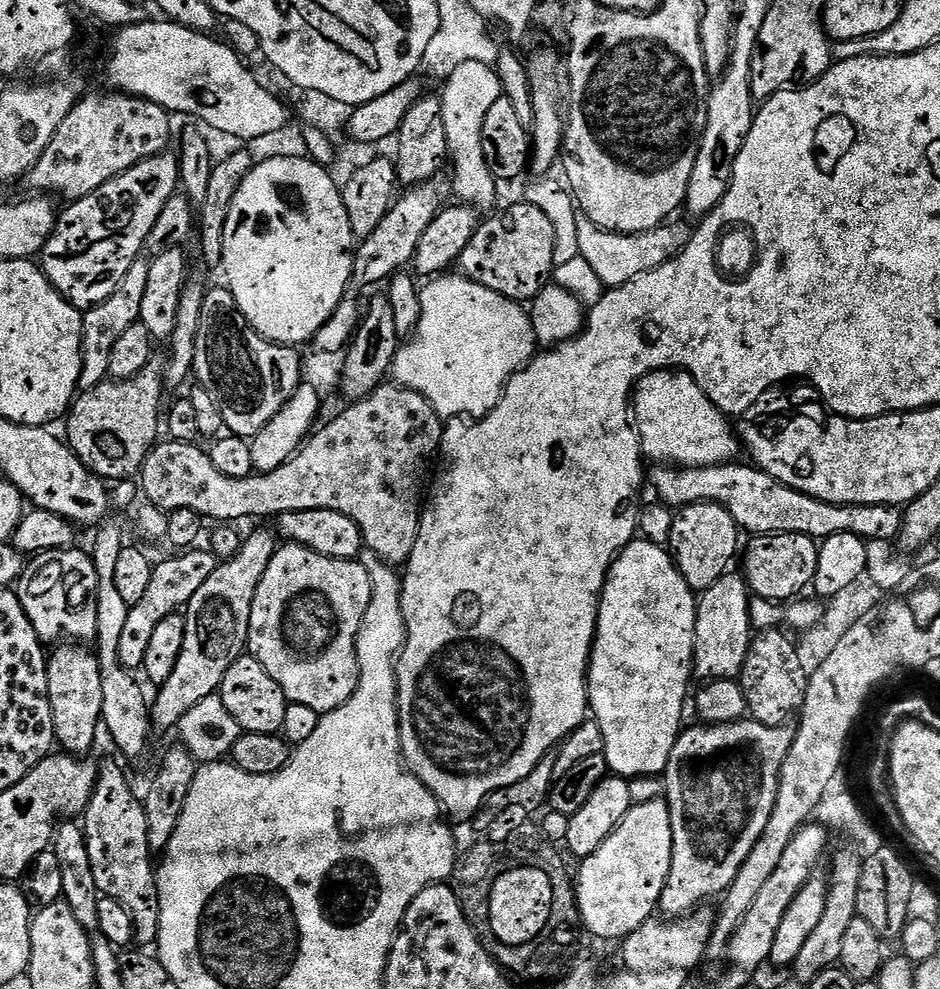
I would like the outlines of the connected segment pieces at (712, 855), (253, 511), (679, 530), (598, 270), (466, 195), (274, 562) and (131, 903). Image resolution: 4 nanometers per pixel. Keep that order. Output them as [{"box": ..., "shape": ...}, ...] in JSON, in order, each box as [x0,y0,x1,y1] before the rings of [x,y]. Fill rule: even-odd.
[{"box":[659,718,792,918],"shape":[[[741,718],[729,724],[705,724],[700,728],[685,727],[670,750],[666,770],[662,773],[664,792],[670,810],[672,827],[672,861],[666,886],[660,895],[659,911],[665,917],[676,918],[701,907],[711,896],[719,897],[734,882],[742,862],[754,850],[774,808],[780,767],[792,745],[791,727],[779,724],[766,726],[751,718]]]},{"box":[138,382,444,566],"shape":[[[385,382],[380,387],[375,388],[365,400],[358,400],[347,405],[345,412],[340,412],[333,418],[329,424],[321,423],[309,435],[308,439],[300,446],[300,451],[295,452],[291,458],[282,466],[278,466],[278,470],[273,472],[261,472],[253,474],[246,478],[226,478],[226,474],[222,474],[218,470],[218,466],[214,466],[211,455],[207,451],[204,452],[195,443],[177,444],[175,442],[157,443],[151,454],[144,460],[138,473],[138,487],[142,493],[143,499],[154,507],[158,507],[164,513],[173,512],[174,510],[194,510],[201,518],[212,519],[212,522],[238,522],[236,520],[248,520],[251,516],[272,516],[279,518],[283,512],[297,512],[298,510],[338,510],[338,514],[346,514],[346,518],[354,518],[354,522],[359,526],[360,533],[364,539],[364,547],[367,551],[373,552],[378,558],[382,558],[388,564],[393,566],[407,565],[410,554],[414,550],[414,542],[418,542],[418,530],[420,529],[420,514],[422,505],[426,500],[426,484],[424,488],[424,479],[428,476],[428,467],[432,464],[432,459],[437,459],[440,450],[440,440],[444,437],[444,424],[442,418],[434,410],[434,406],[430,406],[430,402],[426,402],[426,398],[422,398],[422,394],[418,394],[409,388],[401,388],[395,382]]]},{"box":[666,504,742,594],"shape":[[[691,504],[673,515],[666,547],[682,578],[686,578],[693,592],[699,594],[714,586],[718,578],[729,575],[731,568],[728,567],[735,556],[737,559],[738,549],[741,547],[740,536],[742,537],[741,529],[736,527],[734,518],[730,518],[721,504]]]},{"box":[576,212,694,287],"shape":[[[576,212],[579,257],[592,270],[593,274],[604,283],[605,287],[616,287],[638,274],[648,273],[652,269],[672,259],[689,244],[694,231],[693,225],[674,220],[660,225],[654,231],[638,232],[626,235],[621,232],[607,232],[597,224],[590,222],[584,212]]]},{"box":[440,62,502,210],"shape":[[[464,62],[447,76],[444,85],[446,86],[440,96],[440,105],[442,106],[442,126],[446,126],[446,138],[448,139],[450,172],[451,168],[453,172],[450,188],[459,203],[483,210],[495,202],[498,182],[494,174],[490,174],[490,166],[486,166],[486,154],[482,154],[482,121],[486,119],[487,112],[494,107],[494,102],[498,102],[502,94],[500,79],[493,66],[483,65],[482,62]]]},{"box":[247,543,371,714],"shape":[[[285,543],[277,547],[270,558],[270,566],[266,566],[266,574],[262,574],[262,582],[256,587],[254,606],[250,610],[247,651],[262,662],[262,670],[282,686],[289,704],[310,706],[310,710],[330,714],[347,702],[358,686],[356,639],[371,597],[370,574],[366,574],[356,560],[326,558],[300,544]]]},{"box":[82,760,160,945],"shape":[[[112,760],[101,763],[96,769],[94,794],[84,807],[82,827],[86,846],[90,850],[90,870],[94,870],[97,893],[118,902],[118,906],[130,914],[137,945],[155,945],[160,930],[160,903],[154,853],[146,834],[144,801],[138,792],[136,796],[127,774]]]}]

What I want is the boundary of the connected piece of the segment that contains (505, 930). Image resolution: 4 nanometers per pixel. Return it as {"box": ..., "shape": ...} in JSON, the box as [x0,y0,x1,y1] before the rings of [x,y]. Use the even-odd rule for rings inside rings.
{"box":[488,866,554,948],"shape":[[[513,866],[494,882],[490,894],[488,925],[501,945],[517,948],[542,934],[554,902],[552,878],[540,866]]]}

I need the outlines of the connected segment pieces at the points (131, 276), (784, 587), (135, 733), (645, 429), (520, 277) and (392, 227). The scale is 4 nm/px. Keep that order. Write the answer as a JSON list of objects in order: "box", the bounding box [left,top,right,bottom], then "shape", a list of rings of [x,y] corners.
[{"box":[80,258,151,390],"shape":[[[141,258],[126,270],[126,278],[118,282],[118,290],[106,298],[106,302],[96,304],[83,313],[82,322],[82,374],[80,375],[80,388],[87,390],[103,384],[109,379],[110,353],[118,342],[119,336],[130,326],[140,323],[142,314],[142,297],[146,295],[146,282],[150,275],[151,259]]]},{"box":[742,534,818,602],"shape":[[[778,534],[777,536],[752,536],[742,552],[744,583],[752,596],[773,602],[788,602],[799,597],[804,587],[813,583],[818,569],[818,544],[802,534]]]},{"box":[93,548,152,758],"shape":[[[116,548],[116,554],[114,558],[110,560],[100,560],[100,558],[93,558],[95,562],[95,570],[98,574],[98,609],[97,609],[97,625],[95,645],[98,646],[96,649],[96,657],[99,662],[99,672],[102,674],[102,698],[103,698],[103,714],[101,721],[103,727],[107,728],[113,742],[118,746],[119,750],[130,758],[136,758],[143,754],[148,744],[148,734],[152,732],[151,727],[151,715],[150,706],[148,703],[148,697],[146,698],[141,686],[136,682],[133,673],[129,672],[129,669],[124,668],[120,664],[118,658],[118,643],[119,635],[122,634],[123,627],[126,626],[126,617],[129,614],[130,605],[123,601],[119,595],[118,588],[114,583],[115,577],[115,563],[118,562],[118,557],[121,553],[122,548]]]},{"box":[630,370,742,468],"shape":[[[665,370],[652,372],[643,376],[636,383],[636,391],[630,405],[634,417],[636,435],[640,438],[640,451],[649,461],[660,466],[675,466],[678,468],[705,468],[715,464],[731,464],[741,455],[742,445],[734,428],[731,428],[729,417],[715,408],[708,395],[694,382],[689,372]]]},{"box":[458,202,557,302],"shape":[[[527,202],[510,205],[501,216],[492,216],[485,224],[484,221],[477,223],[474,238],[470,238],[458,261],[459,275],[517,302],[531,302],[553,279],[552,272],[555,273],[557,268],[554,262],[554,225],[538,206]]]},{"box":[351,178,450,288],"shape":[[[437,178],[428,181],[427,184],[418,184],[407,189],[404,197],[393,203],[391,210],[378,222],[378,230],[374,234],[363,237],[359,241],[354,252],[352,265],[351,287],[364,288],[367,284],[376,284],[380,279],[391,278],[395,272],[407,269],[416,259],[418,242],[422,238],[426,226],[434,222],[434,218],[445,207],[447,196],[450,196],[450,188],[443,179]]]}]

